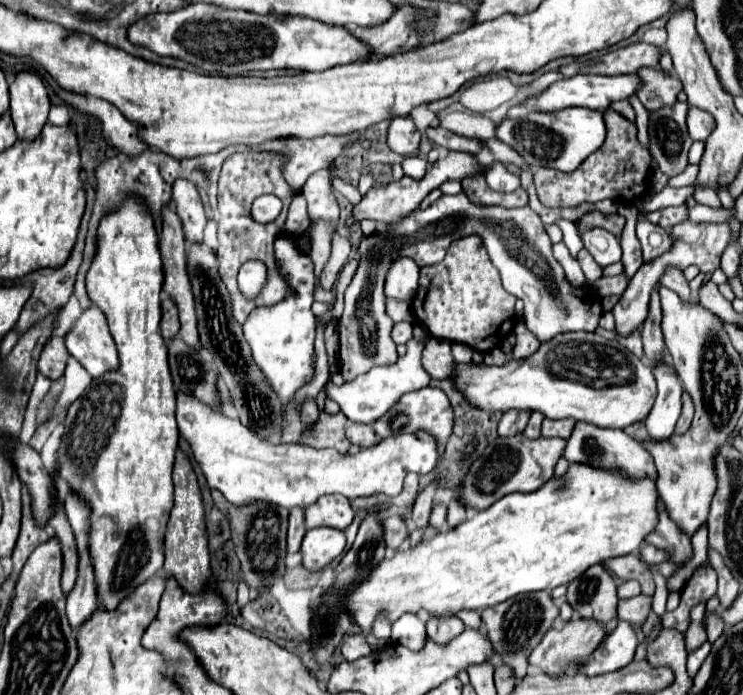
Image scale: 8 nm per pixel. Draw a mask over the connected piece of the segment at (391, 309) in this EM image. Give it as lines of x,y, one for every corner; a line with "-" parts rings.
388,299
386,301
386,311
388,311
388,315
392,317
394,323
398,323
398,321
412,321
414,319
410,303
394,303
394,299

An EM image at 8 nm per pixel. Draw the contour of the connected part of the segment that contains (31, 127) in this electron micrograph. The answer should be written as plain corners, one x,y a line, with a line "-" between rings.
18,73
10,85
10,117
20,141
34,141
48,121
50,99
36,73

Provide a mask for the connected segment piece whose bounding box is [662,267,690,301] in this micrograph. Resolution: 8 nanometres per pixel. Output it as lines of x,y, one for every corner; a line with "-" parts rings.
670,267
666,273
664,273
664,277
662,277
662,283
668,287
668,289
672,289
672,291
676,291
684,301
688,301
690,299
690,289
688,289
688,281
686,281
686,277
684,277
684,273
678,269
678,267

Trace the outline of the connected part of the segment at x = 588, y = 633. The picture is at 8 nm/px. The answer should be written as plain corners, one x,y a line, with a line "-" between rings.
572,617
570,621
564,623
564,627
558,629
550,629
542,643
530,653
530,663
538,665
542,671
546,671
548,675
562,675
566,667
570,665
580,665
586,661
586,657
602,643
606,635
606,625
602,625
602,621
596,619
582,619
582,617

